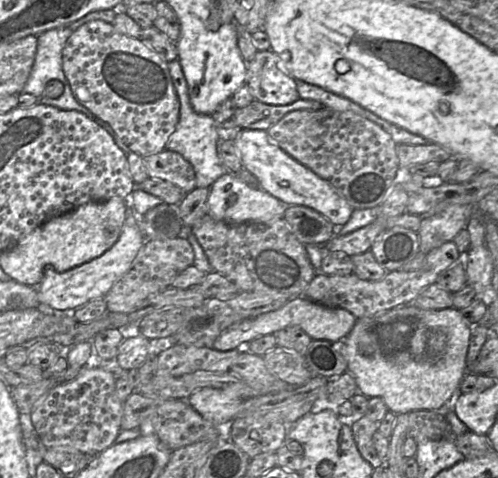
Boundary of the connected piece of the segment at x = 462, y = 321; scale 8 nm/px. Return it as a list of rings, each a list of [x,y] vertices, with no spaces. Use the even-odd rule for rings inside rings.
[[[411,303],[359,318],[344,339],[347,372],[355,379],[361,394],[367,398],[383,399],[388,410],[396,415],[416,410],[437,410],[450,399],[467,374],[466,356],[472,327],[456,308],[428,310]],[[391,322],[410,324],[407,347],[392,355],[364,355],[365,344],[370,344],[370,332],[379,324]]]

